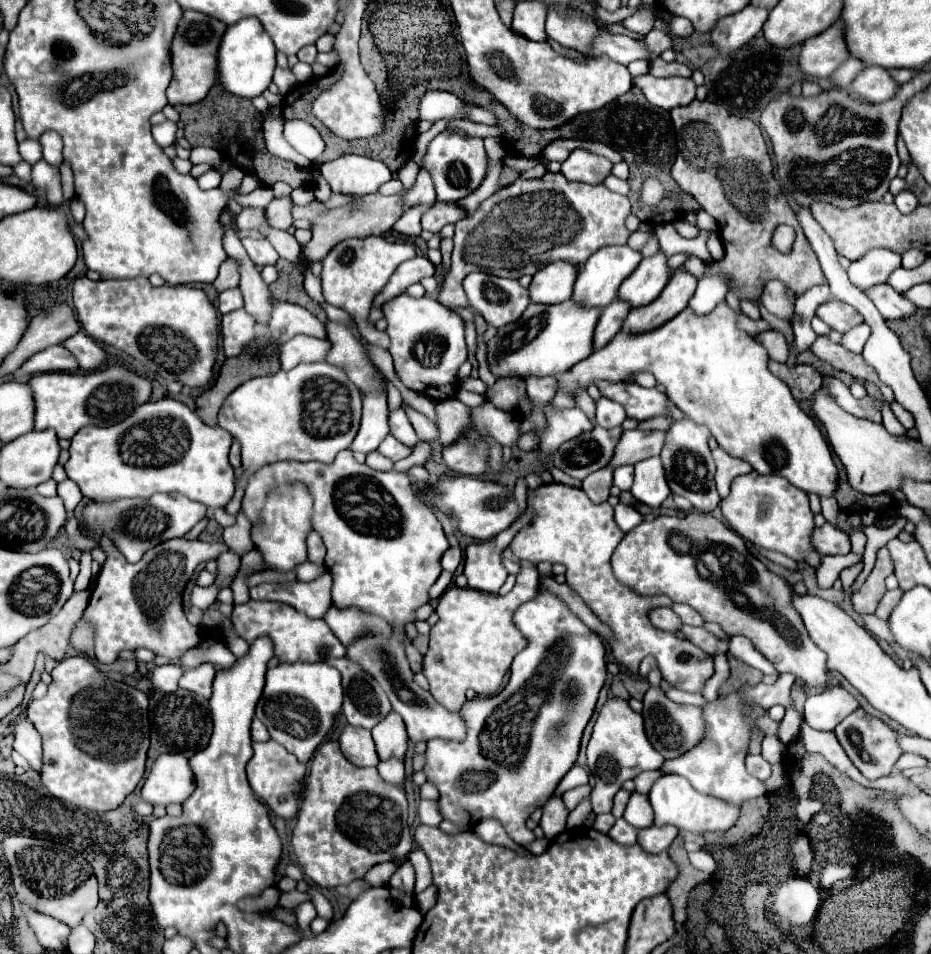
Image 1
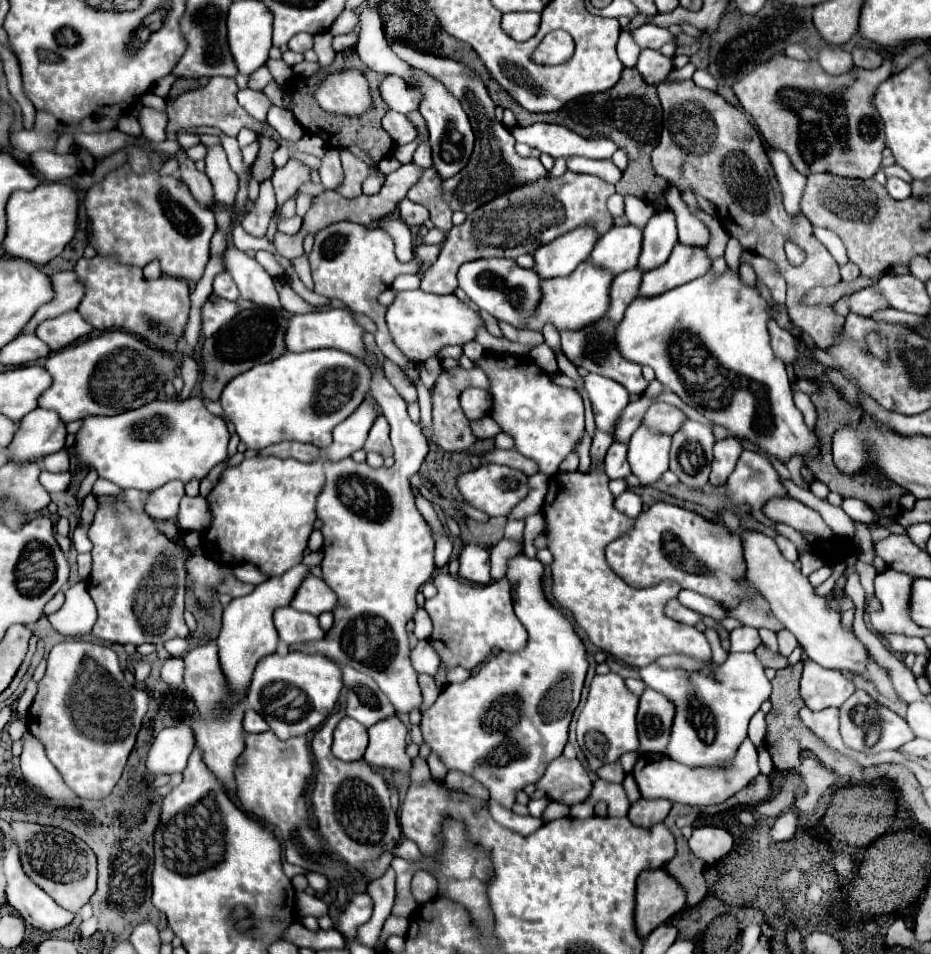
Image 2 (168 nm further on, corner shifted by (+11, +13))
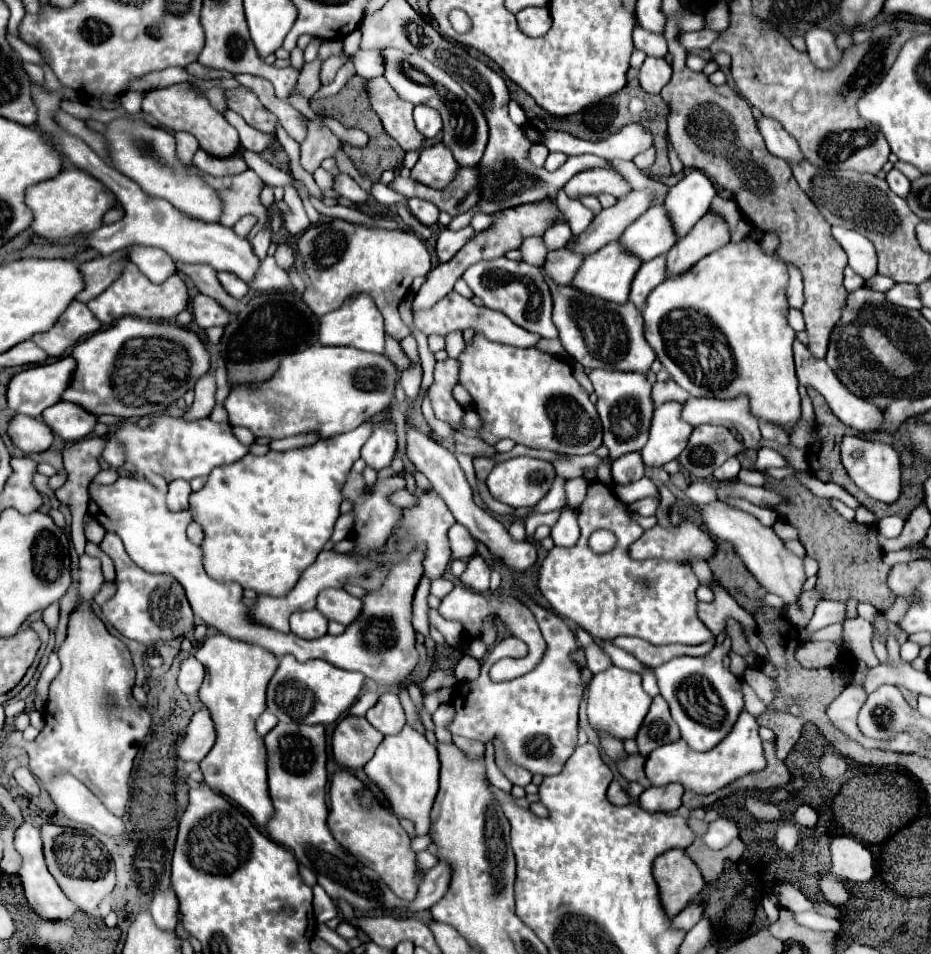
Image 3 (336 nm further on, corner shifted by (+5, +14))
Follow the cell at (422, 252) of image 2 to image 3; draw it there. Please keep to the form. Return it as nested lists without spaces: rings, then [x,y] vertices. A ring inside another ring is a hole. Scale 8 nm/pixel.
[[[466,226],[458,232],[454,230],[442,230],[440,232],[440,238],[438,238],[438,244],[436,244],[436,254],[438,254],[438,260],[440,262],[448,262],[472,236],[474,236],[474,228],[472,226]]]

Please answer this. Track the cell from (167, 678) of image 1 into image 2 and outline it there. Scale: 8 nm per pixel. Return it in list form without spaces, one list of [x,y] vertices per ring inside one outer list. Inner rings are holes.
[[[168,659],[164,665],[162,665],[162,669],[160,669],[160,673],[162,673],[162,679],[168,683],[168,685],[172,685],[172,687],[178,687],[180,683],[182,683],[182,671],[184,671],[184,661],[182,659]]]

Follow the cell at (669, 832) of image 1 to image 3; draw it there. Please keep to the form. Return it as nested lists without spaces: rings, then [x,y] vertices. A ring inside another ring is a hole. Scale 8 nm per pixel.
[[[676,782],[668,786],[650,786],[640,794],[640,806],[648,812],[672,812],[680,808],[682,794],[684,786]]]

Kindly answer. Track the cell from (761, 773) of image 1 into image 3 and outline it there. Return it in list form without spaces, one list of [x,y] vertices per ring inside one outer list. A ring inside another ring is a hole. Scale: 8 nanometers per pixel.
[[[744,710],[738,716],[732,732],[718,746],[714,746],[708,752],[692,750],[686,744],[686,740],[682,740],[682,738],[656,748],[646,760],[646,774],[654,786],[680,782],[684,788],[688,788],[696,794],[712,794],[712,792],[724,788],[726,784],[734,782],[736,778],[740,778],[748,772],[762,770],[764,766],[766,766],[766,758],[764,758],[764,750],[762,750],[762,740],[758,736],[758,722]]]

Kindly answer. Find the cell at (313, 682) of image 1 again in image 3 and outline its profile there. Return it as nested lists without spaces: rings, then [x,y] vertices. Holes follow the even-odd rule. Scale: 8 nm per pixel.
[[[284,656],[276,674],[268,684],[266,710],[276,714],[280,722],[296,724],[332,724],[336,722],[358,698],[364,684],[364,674],[348,672],[332,666],[326,660],[298,662],[292,656]]]

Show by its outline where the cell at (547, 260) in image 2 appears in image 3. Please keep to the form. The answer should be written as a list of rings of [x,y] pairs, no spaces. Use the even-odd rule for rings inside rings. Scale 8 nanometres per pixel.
[[[632,190],[626,196],[618,198],[614,206],[596,214],[588,230],[576,236],[576,242],[570,246],[570,250],[592,254],[594,250],[600,250],[608,242],[620,238],[620,234],[624,234],[624,230],[652,206],[652,200],[652,190]]]

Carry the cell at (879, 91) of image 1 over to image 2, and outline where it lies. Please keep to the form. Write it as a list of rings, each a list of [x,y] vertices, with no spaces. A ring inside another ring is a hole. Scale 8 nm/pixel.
[[[826,45],[820,51],[818,63],[830,75],[844,75],[844,73],[848,73],[848,71],[854,69],[854,61],[852,61],[850,51],[842,49],[842,47],[832,47],[832,45]]]

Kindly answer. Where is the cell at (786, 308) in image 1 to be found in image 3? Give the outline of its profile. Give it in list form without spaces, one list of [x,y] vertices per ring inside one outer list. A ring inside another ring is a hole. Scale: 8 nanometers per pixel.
[[[788,266],[788,274],[790,274],[790,284],[786,290],[788,302],[792,308],[802,308],[804,306],[804,294],[802,294],[802,274],[800,270],[796,270],[794,266]]]

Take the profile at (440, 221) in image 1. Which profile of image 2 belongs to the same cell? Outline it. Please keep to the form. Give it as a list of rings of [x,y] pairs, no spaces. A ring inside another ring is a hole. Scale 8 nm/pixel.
[[[402,199],[398,209],[400,209],[400,217],[406,225],[418,225],[420,227],[428,219],[426,207],[422,207],[418,203],[412,203],[410,199]]]

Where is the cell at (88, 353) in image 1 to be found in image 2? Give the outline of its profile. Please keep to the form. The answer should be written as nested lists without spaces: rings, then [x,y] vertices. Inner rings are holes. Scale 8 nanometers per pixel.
[[[70,311],[60,317],[46,319],[42,325],[38,325],[36,335],[52,351],[60,351],[60,349],[72,345],[76,339],[84,337],[84,327],[88,327],[88,323],[78,315],[78,311]]]

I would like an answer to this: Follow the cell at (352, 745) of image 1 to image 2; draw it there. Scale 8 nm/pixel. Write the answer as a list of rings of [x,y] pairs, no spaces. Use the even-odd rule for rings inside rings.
[[[344,717],[334,729],[332,753],[342,761],[358,761],[364,757],[368,745],[366,727],[350,717]]]

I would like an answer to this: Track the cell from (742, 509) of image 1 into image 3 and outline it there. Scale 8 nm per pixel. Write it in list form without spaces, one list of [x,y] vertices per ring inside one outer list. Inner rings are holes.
[[[746,396],[730,400],[690,398],[684,406],[682,418],[692,426],[720,424],[726,428],[736,428],[736,432],[742,436],[742,442],[748,448],[758,450],[762,436],[758,430],[758,418],[750,412],[750,402]]]

